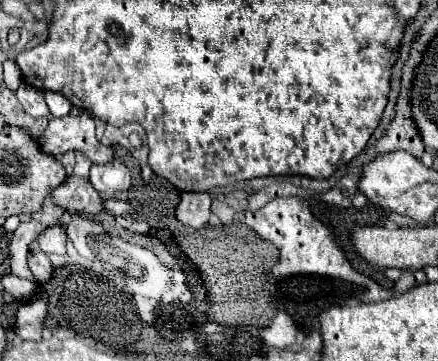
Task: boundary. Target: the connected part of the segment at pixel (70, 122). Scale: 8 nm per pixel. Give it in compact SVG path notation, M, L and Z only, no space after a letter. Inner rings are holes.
M82 112L80 116L52 118L44 134L38 140L42 152L50 156L60 156L68 150L78 150L86 154L94 164L110 162L114 157L113 148L102 146L94 136L94 116Z

